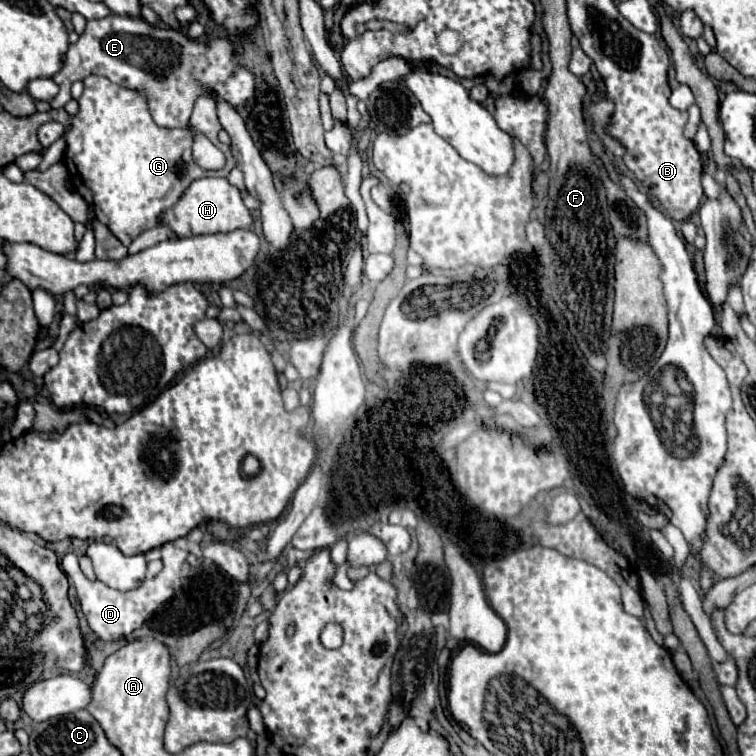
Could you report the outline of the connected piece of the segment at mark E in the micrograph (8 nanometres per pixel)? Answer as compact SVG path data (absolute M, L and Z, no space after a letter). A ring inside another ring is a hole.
M115 13L87 21L79 41L69 45L63 67L53 77L59 85L59 93L51 101L51 107L63 107L71 99L71 83L83 81L87 75L101 75L121 87L143 91L149 99L151 115L161 127L189 127L193 103L205 91L239 107L253 95L255 85L251 71L237 67L233 61L231 43L227 39L215 39L203 45L181 31L159 25L153 27L139 17L115 17Z

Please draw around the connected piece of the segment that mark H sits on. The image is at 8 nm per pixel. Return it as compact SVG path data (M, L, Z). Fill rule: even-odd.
M203 177L193 181L179 201L161 213L159 225L167 225L175 237L197 237L197 235L215 235L215 233L231 233L235 229L249 229L253 225L251 211L245 207L239 189L233 187L227 179L221 177Z

